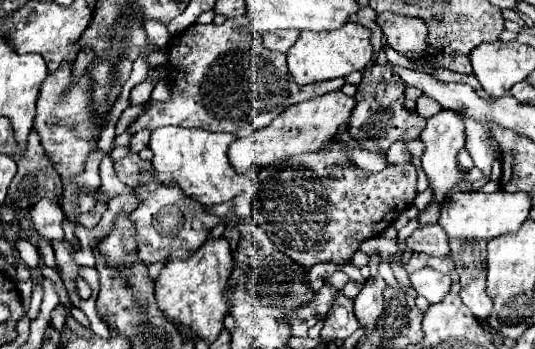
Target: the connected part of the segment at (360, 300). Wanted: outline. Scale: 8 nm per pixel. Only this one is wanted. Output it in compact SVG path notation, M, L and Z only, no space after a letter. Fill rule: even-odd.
M375 276L373 280L365 282L363 290L355 298L355 306L353 306L355 316L365 326L367 332L373 328L373 324L383 312L383 290L385 288L387 288L387 282L381 276Z

